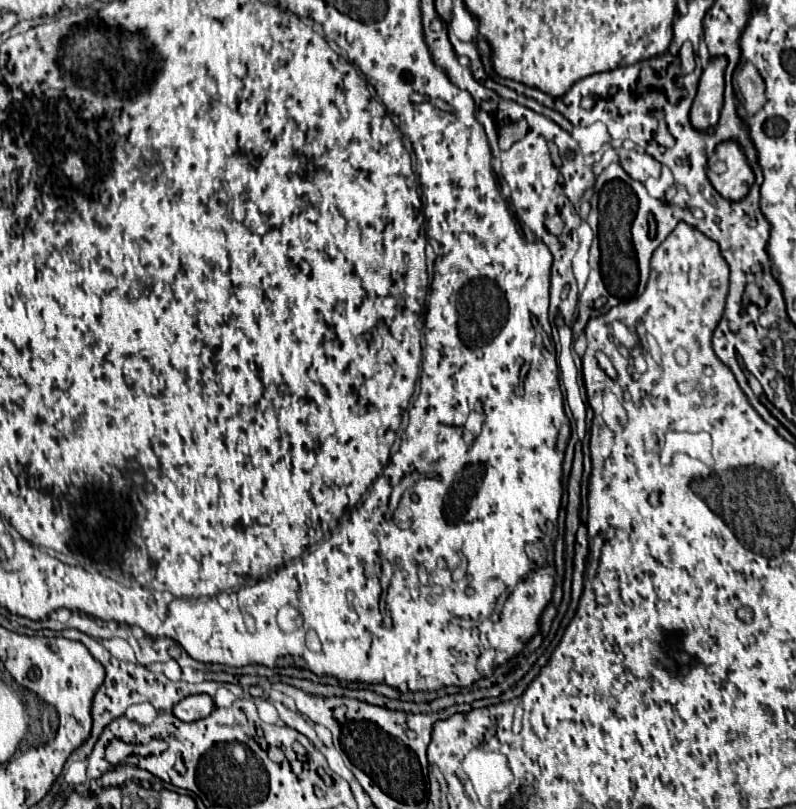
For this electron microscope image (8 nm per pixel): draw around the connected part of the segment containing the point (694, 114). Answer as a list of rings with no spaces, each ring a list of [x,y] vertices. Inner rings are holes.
[[[711,57],[699,79],[699,91],[691,107],[691,123],[695,129],[705,131],[719,119],[723,107],[725,87],[725,57]]]

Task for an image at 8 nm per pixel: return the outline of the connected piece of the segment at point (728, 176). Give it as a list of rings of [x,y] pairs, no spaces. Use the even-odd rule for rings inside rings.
[[[723,141],[715,147],[715,153],[707,163],[707,177],[729,201],[743,199],[755,181],[747,157],[737,141]]]

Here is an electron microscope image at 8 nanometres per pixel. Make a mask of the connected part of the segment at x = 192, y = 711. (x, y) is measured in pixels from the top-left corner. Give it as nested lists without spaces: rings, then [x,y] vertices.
[[[189,695],[173,707],[173,713],[181,721],[205,719],[213,711],[213,699],[209,695]]]

